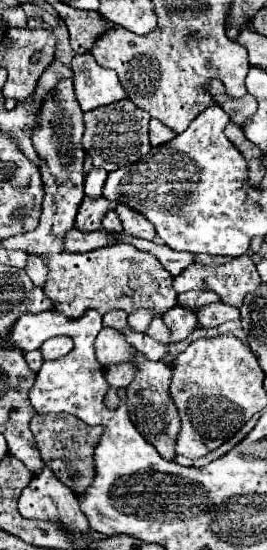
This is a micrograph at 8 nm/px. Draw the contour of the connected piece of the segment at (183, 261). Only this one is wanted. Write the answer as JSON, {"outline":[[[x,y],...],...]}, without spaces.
{"outline":[[[114,234],[116,238],[120,238],[120,242],[126,242],[126,244],[134,244],[138,246],[140,250],[148,250],[150,254],[154,254],[162,266],[168,268],[170,274],[178,276],[182,274],[190,264],[196,262],[196,256],[192,256],[190,252],[174,252],[170,250],[166,244],[154,244],[154,242],[148,242],[148,240],[138,240],[138,238],[128,238],[126,234]]]}

